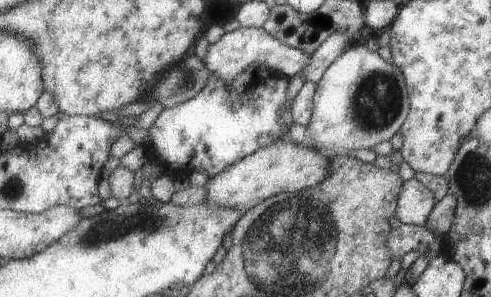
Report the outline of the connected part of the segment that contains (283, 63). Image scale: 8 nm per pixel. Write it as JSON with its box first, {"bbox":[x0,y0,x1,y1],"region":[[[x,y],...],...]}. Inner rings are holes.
{"bbox":[203,27,311,82],"region":[[[239,27],[232,32],[224,33],[218,41],[208,44],[203,62],[211,72],[219,73],[220,78],[231,82],[236,74],[252,64],[266,64],[266,68],[275,69],[278,73],[286,74],[289,78],[294,77],[309,64],[311,55],[311,53],[303,52],[301,49],[280,43],[263,27]]]}

